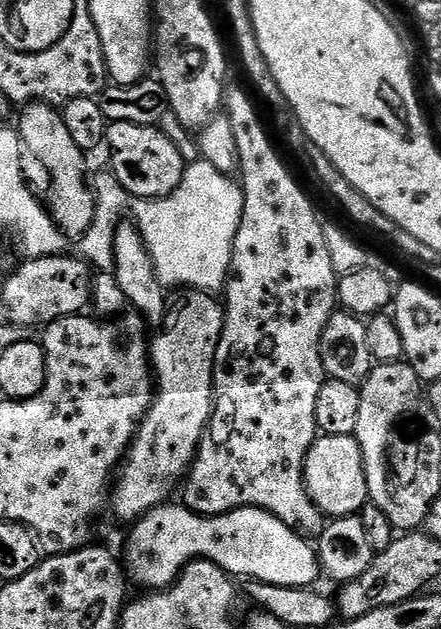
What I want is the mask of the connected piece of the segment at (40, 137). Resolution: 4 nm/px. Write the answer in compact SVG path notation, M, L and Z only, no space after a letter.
M33 101L25 105L21 112L20 126L18 125L21 143L30 150L49 176L46 196L44 195L47 212L69 239L80 238L89 230L97 208L97 199L89 183L84 183L86 154L76 146L61 113L53 105Z

